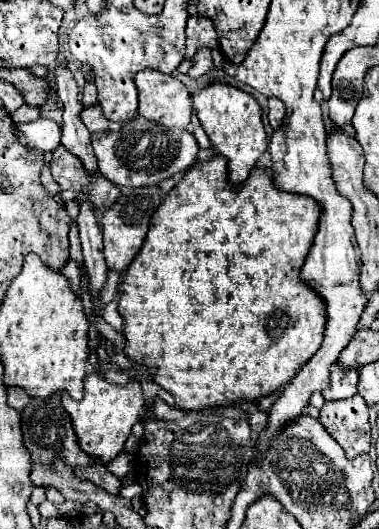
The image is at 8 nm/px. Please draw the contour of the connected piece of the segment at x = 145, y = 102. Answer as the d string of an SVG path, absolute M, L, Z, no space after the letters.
M144 69L136 75L140 107L138 113L166 127L186 129L192 117L190 93L184 83L172 75Z

